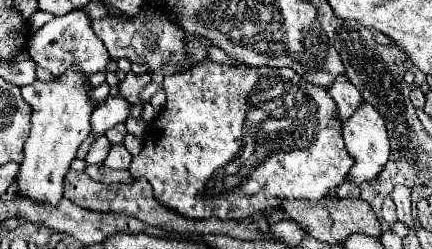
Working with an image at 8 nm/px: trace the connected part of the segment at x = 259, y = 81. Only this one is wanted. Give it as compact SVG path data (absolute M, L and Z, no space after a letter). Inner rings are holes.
M210 59L198 63L196 67L192 67L190 71L182 71L182 73L172 73L164 77L162 89L166 93L166 105L164 111L158 113L158 117L154 119L154 129L146 131L144 137L144 149L138 157L132 159L130 163L130 173L132 177L144 177L152 189L154 189L154 197L158 199L160 205L176 211L182 217L200 221L200 219L234 219L234 221L242 221L246 217L252 217L254 211L258 213L272 213L272 211L280 211L282 209L282 201L278 199L306 199L306 201L320 201L326 195L330 195L332 189L336 189L342 181L344 181L344 173L348 173L350 165L352 165L352 157L348 157L348 153L344 153L344 141L340 137L340 121L336 119L336 105L332 103L332 97L328 93L328 89L316 89L316 85L308 85L306 81L300 81L300 77L296 77L296 73L292 73L292 69L284 67L284 69L276 69L276 67L226 67L222 63L214 63Z

